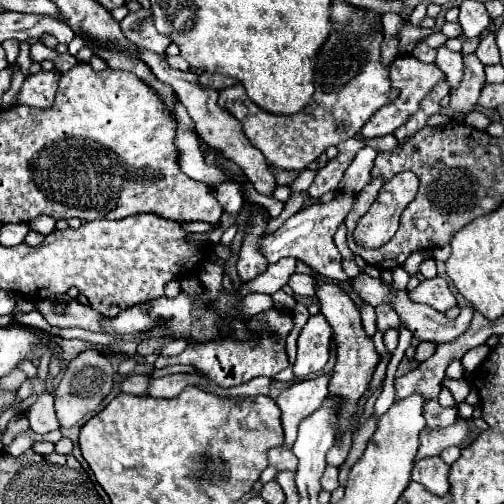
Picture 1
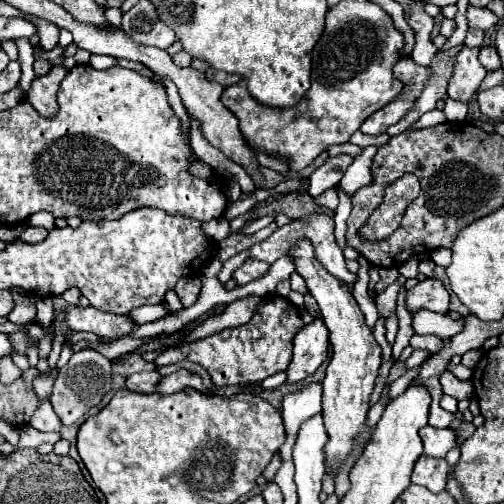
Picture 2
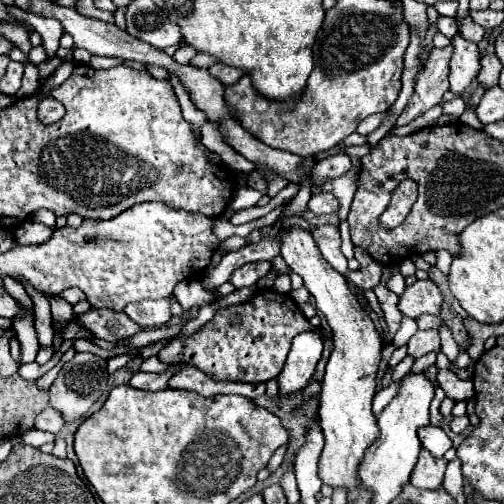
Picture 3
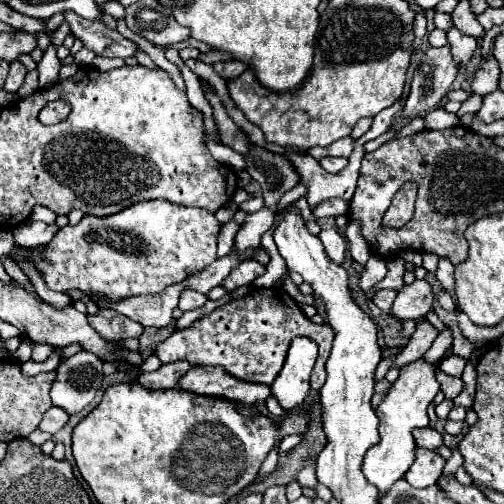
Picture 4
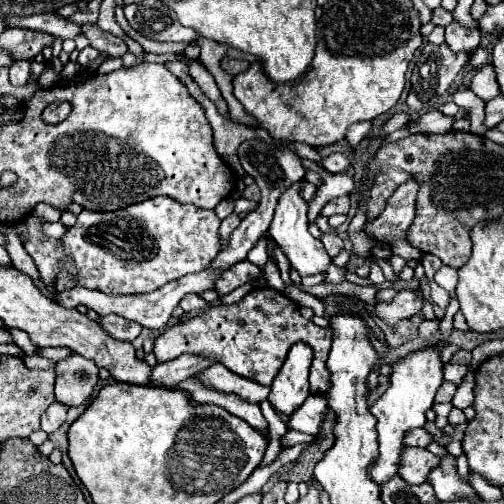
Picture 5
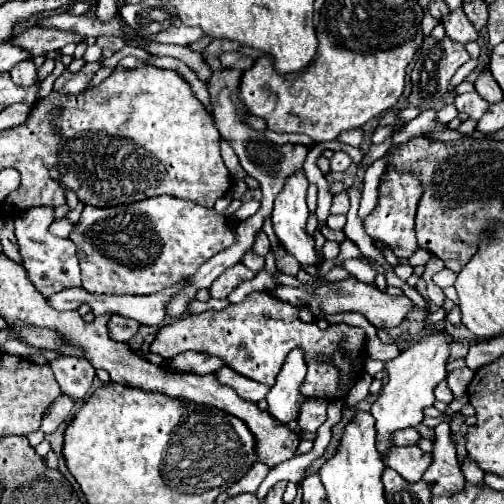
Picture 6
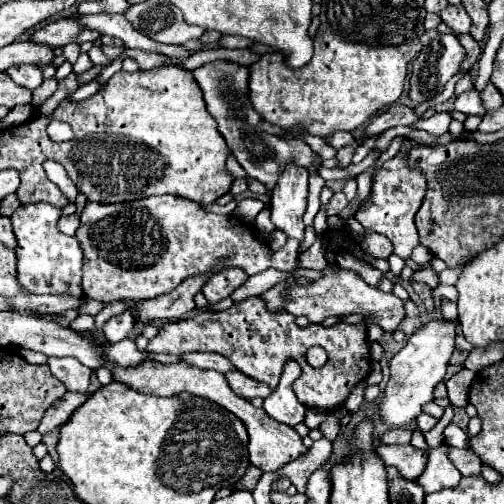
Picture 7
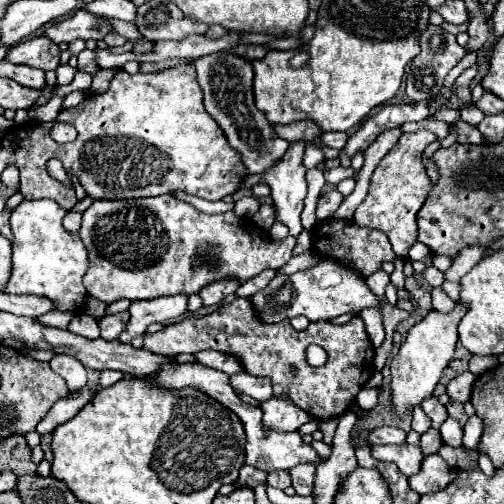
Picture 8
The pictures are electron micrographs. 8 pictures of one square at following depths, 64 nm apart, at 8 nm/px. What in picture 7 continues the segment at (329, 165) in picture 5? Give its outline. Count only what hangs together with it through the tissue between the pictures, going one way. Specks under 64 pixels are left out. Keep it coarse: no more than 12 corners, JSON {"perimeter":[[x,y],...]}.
{"perimeter":[[354,146],[338,150],[338,168],[348,168],[352,164]]}

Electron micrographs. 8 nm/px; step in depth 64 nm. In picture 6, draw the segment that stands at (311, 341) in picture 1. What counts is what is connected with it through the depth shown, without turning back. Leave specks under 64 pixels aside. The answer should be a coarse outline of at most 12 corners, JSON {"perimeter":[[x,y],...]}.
{"perimeter":[[294,348],[266,402],[280,422],[296,420],[306,400],[304,350]]}

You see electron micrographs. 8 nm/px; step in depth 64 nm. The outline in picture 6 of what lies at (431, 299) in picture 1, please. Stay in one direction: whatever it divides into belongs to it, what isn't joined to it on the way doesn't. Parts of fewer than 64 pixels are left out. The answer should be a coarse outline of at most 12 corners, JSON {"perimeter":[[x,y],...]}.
{"perimeter":[[356,278],[316,294],[284,286],[272,294],[326,314],[360,312],[376,328],[398,326],[414,308]]}

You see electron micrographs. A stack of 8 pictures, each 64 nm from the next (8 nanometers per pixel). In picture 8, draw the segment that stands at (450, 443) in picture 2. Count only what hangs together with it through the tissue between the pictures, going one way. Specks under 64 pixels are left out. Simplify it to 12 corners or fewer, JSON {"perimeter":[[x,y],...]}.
{"perimeter":[[382,426],[370,432],[372,444],[404,444],[402,428]]}

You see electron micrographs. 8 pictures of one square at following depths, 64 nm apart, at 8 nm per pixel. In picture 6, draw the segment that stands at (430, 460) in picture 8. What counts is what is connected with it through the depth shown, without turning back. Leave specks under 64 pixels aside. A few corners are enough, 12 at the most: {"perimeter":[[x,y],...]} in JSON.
{"perimeter":[[450,424],[436,428],[432,466],[422,480],[434,496],[464,490]]}

